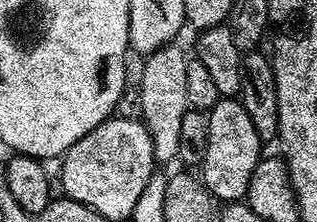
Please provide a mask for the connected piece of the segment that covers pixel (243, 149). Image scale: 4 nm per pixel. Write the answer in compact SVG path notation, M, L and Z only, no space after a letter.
M235 97L220 98L219 104L207 112L209 117L209 150L201 165L201 178L212 196L223 203L242 200L249 189L249 177L257 169L261 158L261 140L249 113L245 113L242 102Z

